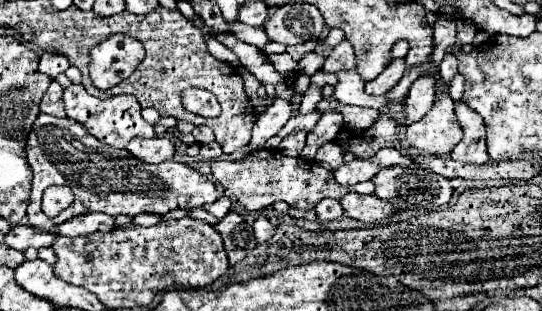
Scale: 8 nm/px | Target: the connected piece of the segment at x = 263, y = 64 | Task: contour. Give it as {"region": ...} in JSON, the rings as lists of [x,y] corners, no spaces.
{"region":[[[215,33],[215,39],[221,41],[227,49],[231,49],[237,55],[237,59],[241,61],[241,65],[245,69],[249,69],[261,85],[277,87],[281,83],[289,83],[289,85],[295,83],[293,77],[285,77],[279,71],[275,71],[275,67],[271,65],[271,61],[267,59],[267,55],[261,49],[239,41],[233,33]]]}

